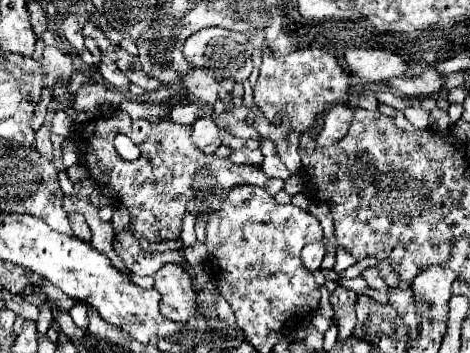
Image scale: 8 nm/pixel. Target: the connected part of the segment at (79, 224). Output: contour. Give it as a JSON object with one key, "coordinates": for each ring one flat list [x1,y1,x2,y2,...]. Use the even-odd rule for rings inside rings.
{"coordinates":[[69,214,69,222,71,222,71,228,73,228,75,236,79,236,83,242,91,240,91,230,89,230,83,214]]}

